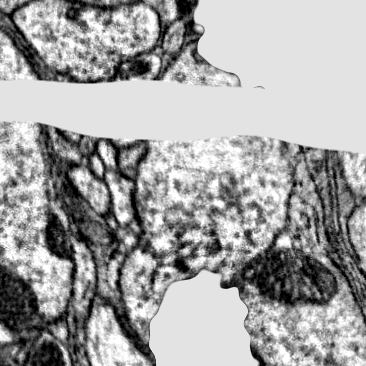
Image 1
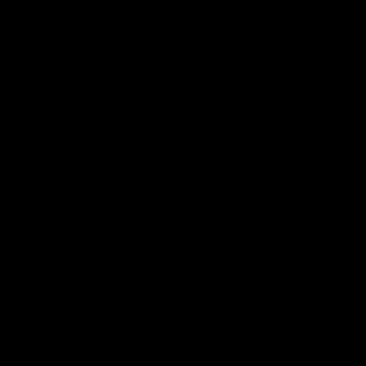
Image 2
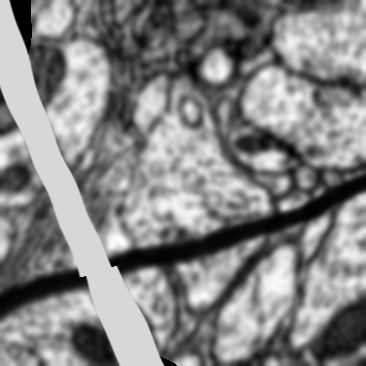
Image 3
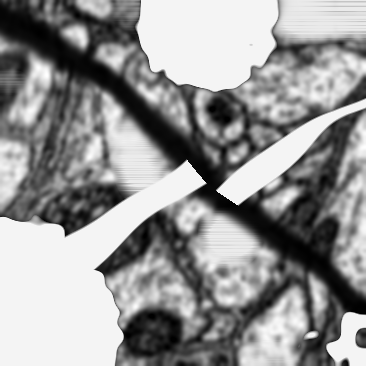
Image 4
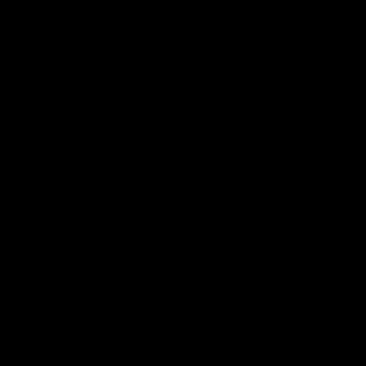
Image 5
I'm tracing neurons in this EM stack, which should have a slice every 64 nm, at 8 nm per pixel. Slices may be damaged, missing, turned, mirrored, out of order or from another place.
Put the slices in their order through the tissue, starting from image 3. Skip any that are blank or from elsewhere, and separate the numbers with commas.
3, 1, 4

